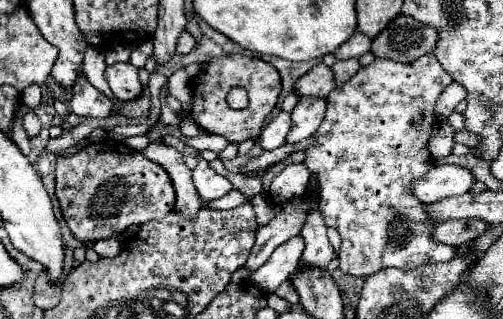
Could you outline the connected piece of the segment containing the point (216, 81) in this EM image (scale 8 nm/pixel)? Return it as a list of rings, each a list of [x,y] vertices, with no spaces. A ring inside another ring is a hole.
[[[227,55],[223,59],[213,59],[201,67],[199,77],[191,79],[193,89],[193,119],[195,123],[207,131],[227,137],[229,143],[243,143],[245,139],[257,139],[271,109],[277,103],[281,93],[279,73],[273,65],[245,55]],[[233,87],[243,87],[249,93],[249,105],[245,109],[231,109],[227,105],[227,93]]]

